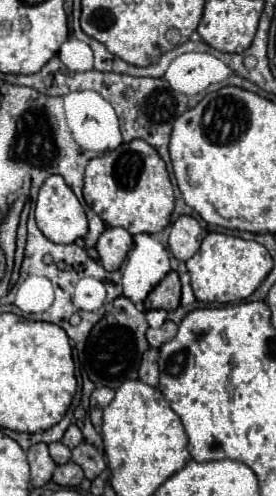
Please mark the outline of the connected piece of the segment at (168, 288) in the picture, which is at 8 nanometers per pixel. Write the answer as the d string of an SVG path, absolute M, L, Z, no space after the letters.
M169 271L167 277L147 295L145 309L165 309L173 311L179 307L181 301L181 283L175 271Z

